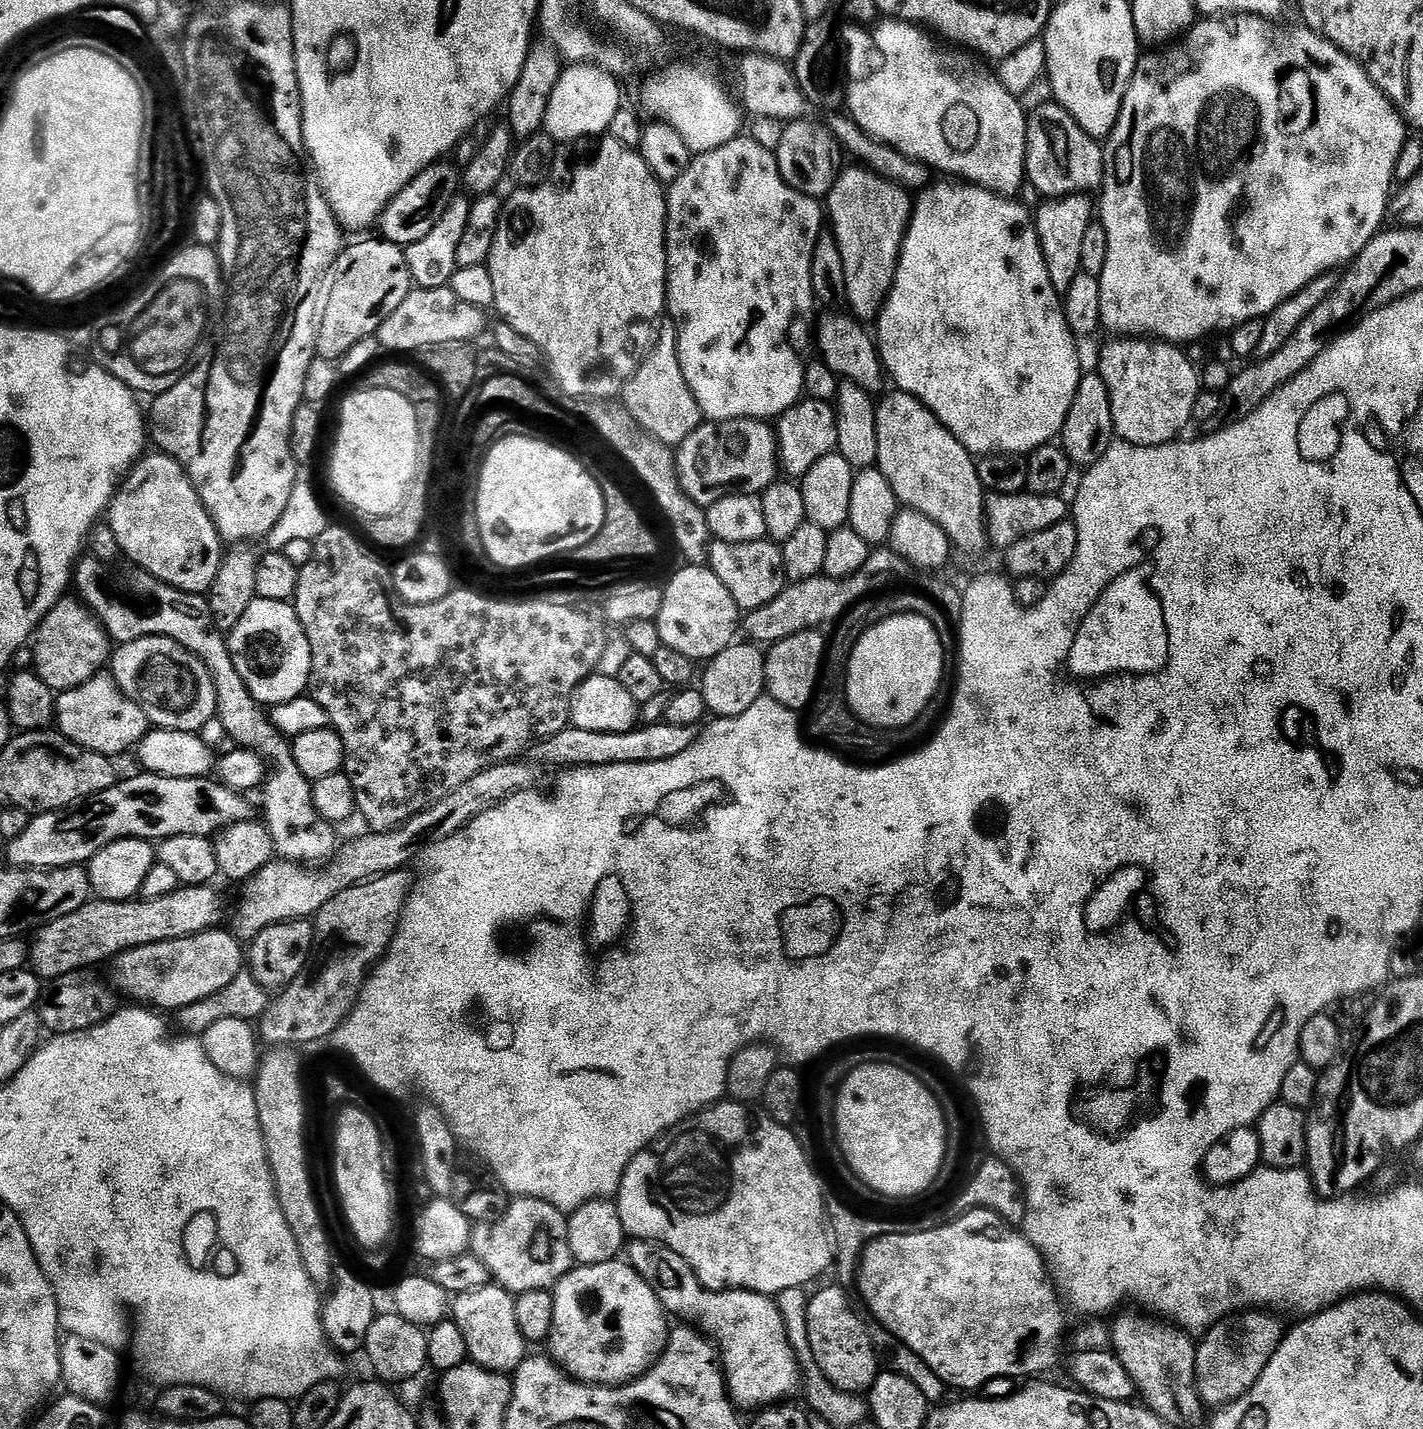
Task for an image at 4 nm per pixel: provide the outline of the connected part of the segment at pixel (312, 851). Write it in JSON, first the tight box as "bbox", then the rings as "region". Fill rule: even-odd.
{"bbox":[74,559,338,865],"region":[[[81,559],[74,569],[74,588],[80,591],[79,599],[96,615],[109,637],[121,645],[138,638],[165,636],[197,656],[202,666],[210,670],[216,695],[216,719],[222,722],[225,737],[233,740],[233,745],[249,748],[270,761],[272,769],[262,789],[262,820],[268,825],[270,838],[274,838],[276,856],[307,865],[330,860],[338,850],[337,829],[314,810],[312,781],[298,770],[291,743],[273,727],[265,709],[252,697],[246,682],[242,682],[242,674],[238,674],[238,666],[234,666],[225,633],[214,626],[214,614],[210,614],[207,599],[199,592],[183,592],[163,584],[143,570],[137,571],[137,576],[107,576],[104,572],[107,571],[102,561]]]}

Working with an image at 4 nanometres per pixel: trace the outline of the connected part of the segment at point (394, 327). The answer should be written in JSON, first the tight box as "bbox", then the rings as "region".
{"bbox":[378,286,488,354],"region":[[[450,286],[417,287],[408,295],[406,302],[402,302],[402,306],[398,306],[394,314],[390,314],[390,318],[382,322],[378,333],[380,347],[385,353],[392,352],[388,354],[416,354],[426,346],[442,346],[446,342],[472,344],[483,334],[484,327],[488,324],[484,316],[487,316],[485,309],[462,302],[462,298],[458,298],[458,294],[454,294]]]}

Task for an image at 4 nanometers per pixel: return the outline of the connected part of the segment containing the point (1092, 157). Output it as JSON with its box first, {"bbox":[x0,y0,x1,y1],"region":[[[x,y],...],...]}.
{"bbox":[1024,102,1104,198],"region":[[[1049,102],[1049,104],[1040,104],[1036,109],[1027,113],[1028,118],[1028,145],[1026,146],[1026,162],[1024,163],[1024,170],[1026,173],[1026,180],[1029,185],[1033,184],[1038,191],[1041,192],[1041,197],[1055,198],[1058,196],[1070,196],[1073,194],[1084,194],[1092,188],[1092,190],[1099,189],[1100,185],[1104,183],[1104,150],[1103,147],[1097,141],[1093,140],[1091,136],[1080,129],[1078,122],[1074,122],[1074,118],[1071,114],[1058,103]]]}

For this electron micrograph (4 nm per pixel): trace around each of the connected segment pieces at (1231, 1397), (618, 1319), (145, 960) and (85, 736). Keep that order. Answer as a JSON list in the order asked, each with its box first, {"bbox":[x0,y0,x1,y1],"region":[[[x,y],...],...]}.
[{"bbox":[1196,1310,1286,1410],"region":[[[1245,1310],[1218,1321],[1213,1328],[1203,1333],[1201,1340],[1204,1341],[1199,1341],[1196,1349],[1196,1389],[1209,1409],[1219,1410],[1233,1404],[1237,1398],[1245,1396],[1252,1389],[1254,1382],[1258,1382],[1262,1370],[1266,1370],[1276,1347],[1286,1335],[1285,1329],[1280,1329],[1280,1324],[1275,1319],[1279,1320],[1264,1310]]]},{"bbox":[546,1259,668,1384],"region":[[[623,1259],[573,1267],[557,1282],[552,1297],[554,1322],[546,1348],[551,1359],[577,1382],[627,1384],[643,1376],[668,1346],[668,1313],[654,1290]]]},{"bbox":[111,930,246,1014],"region":[[[209,930],[170,942],[154,942],[150,946],[138,946],[115,957],[111,965],[116,975],[115,987],[121,993],[133,996],[141,1005],[151,1005],[151,1000],[161,1004],[170,1014],[218,993],[242,971],[246,964],[246,952],[241,941],[231,931]]]},{"bbox":[54,674,150,758],"region":[[[111,674],[95,676],[81,688],[59,693],[54,724],[70,742],[109,758],[117,758],[131,748],[133,751],[150,731],[146,714],[118,687]]]}]

